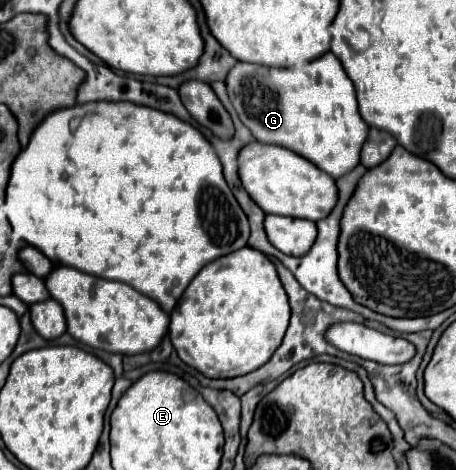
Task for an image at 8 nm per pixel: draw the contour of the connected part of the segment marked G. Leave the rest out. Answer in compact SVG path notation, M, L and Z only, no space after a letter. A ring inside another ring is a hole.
M329 51L317 57L315 61L303 65L291 65L289 69L255 65L255 63L235 63L235 67L225 77L227 95L241 119L241 123L253 133L261 143L273 143L287 147L301 157L315 163L333 179L349 173L359 163L359 153L363 141L367 139L367 123L359 117L355 87L347 73L343 71L339 59Z

